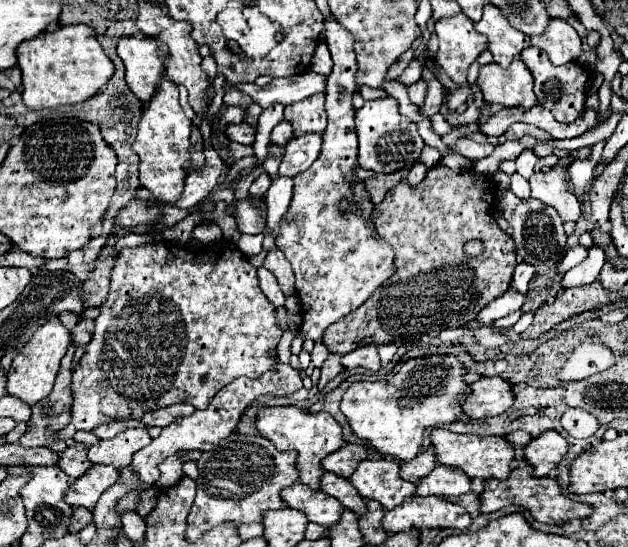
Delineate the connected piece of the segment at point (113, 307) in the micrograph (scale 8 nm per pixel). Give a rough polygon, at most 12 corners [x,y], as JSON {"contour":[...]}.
{"contour":[[122,249],[72,373],[74,437],[270,371],[256,267]]}

